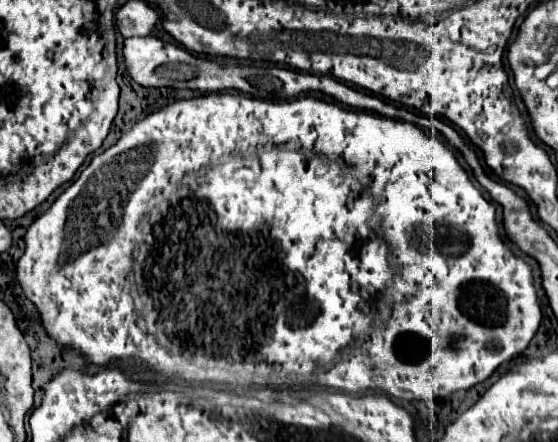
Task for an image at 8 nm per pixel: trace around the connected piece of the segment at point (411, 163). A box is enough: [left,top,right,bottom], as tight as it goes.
[17,94,542,400]

